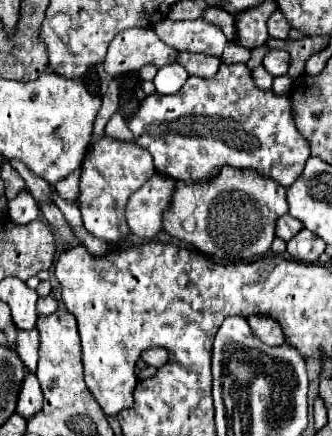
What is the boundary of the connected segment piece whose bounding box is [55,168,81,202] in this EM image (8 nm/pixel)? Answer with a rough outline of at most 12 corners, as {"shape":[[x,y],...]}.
{"shape":[[81,168],[55,184],[57,194],[75,202]]}

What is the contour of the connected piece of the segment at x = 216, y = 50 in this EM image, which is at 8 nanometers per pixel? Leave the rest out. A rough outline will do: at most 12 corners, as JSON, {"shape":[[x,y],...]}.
{"shape":[[205,20],[155,24],[179,52],[223,54],[223,32]]}

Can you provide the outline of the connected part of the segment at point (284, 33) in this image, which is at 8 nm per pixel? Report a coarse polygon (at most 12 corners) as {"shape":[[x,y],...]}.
{"shape":[[283,12],[269,18],[269,36],[287,38],[291,24]]}

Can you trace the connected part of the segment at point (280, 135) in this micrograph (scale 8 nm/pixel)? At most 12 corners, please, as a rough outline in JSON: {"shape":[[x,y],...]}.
{"shape":[[245,64],[131,118],[157,172],[253,168],[289,186],[309,142]]}

